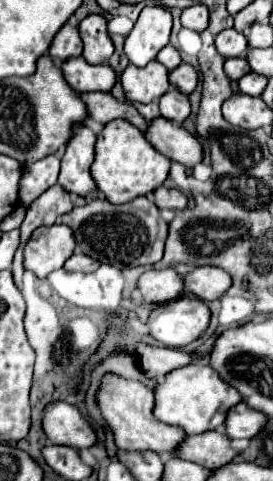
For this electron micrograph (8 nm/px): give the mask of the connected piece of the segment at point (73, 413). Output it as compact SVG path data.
M51 401L43 409L41 423L49 443L69 447L91 447L95 443L91 425L81 417L77 407L65 401Z

